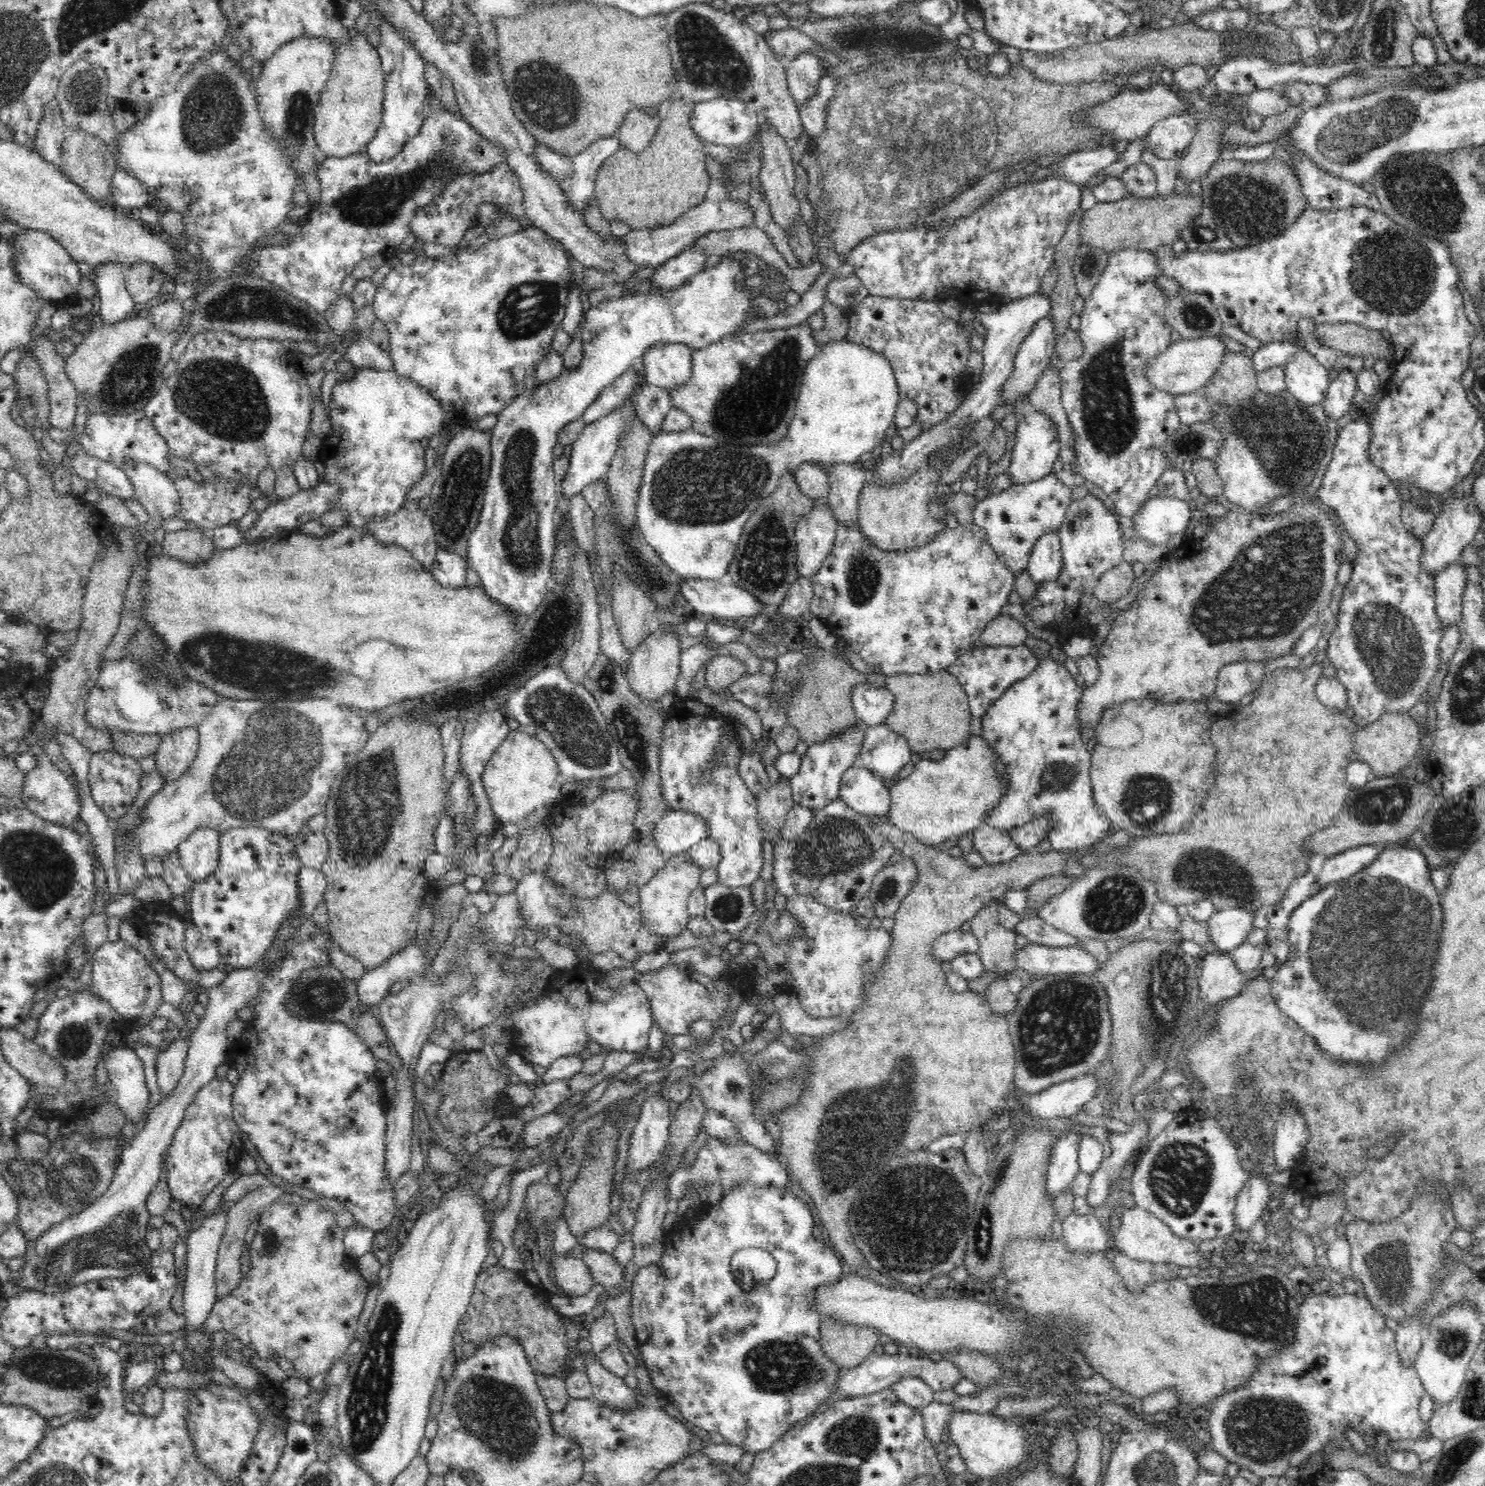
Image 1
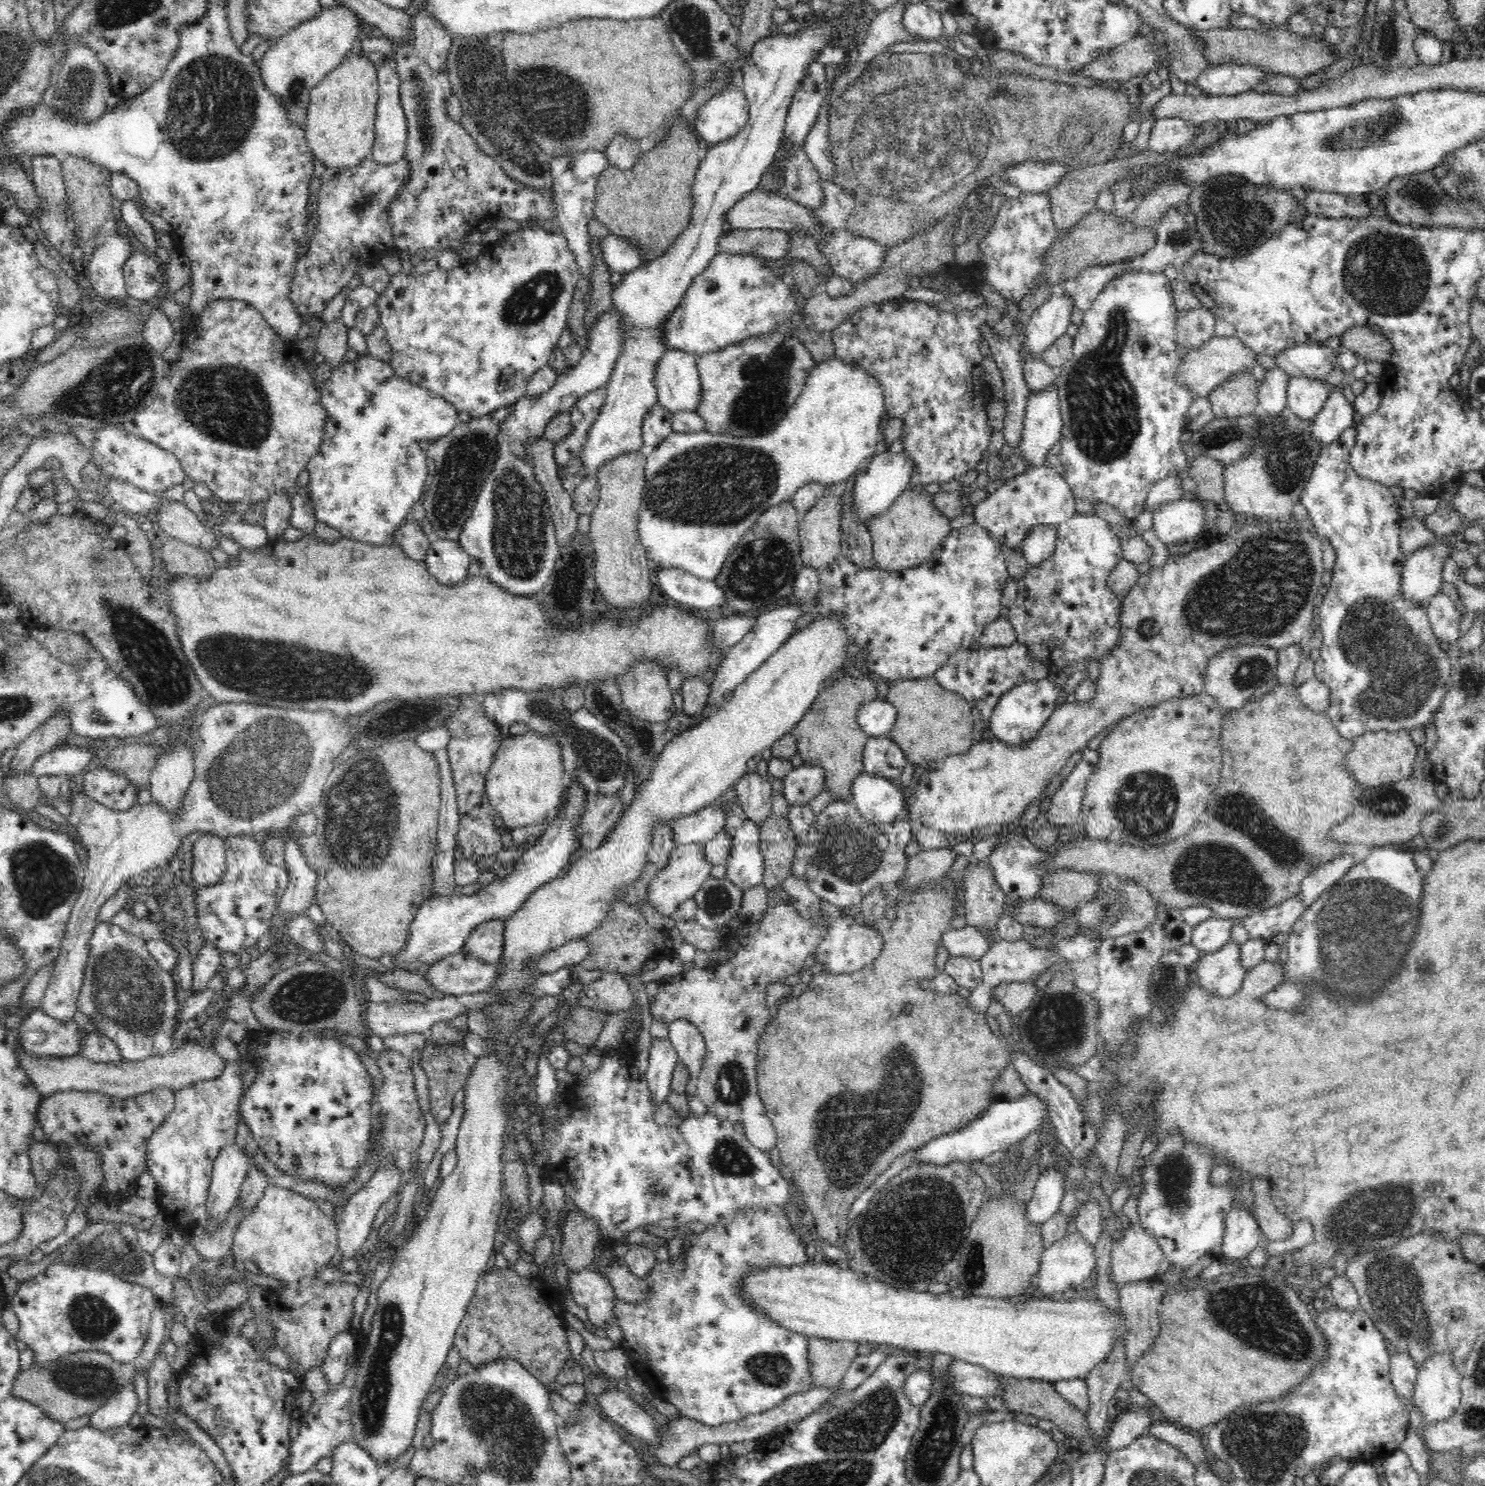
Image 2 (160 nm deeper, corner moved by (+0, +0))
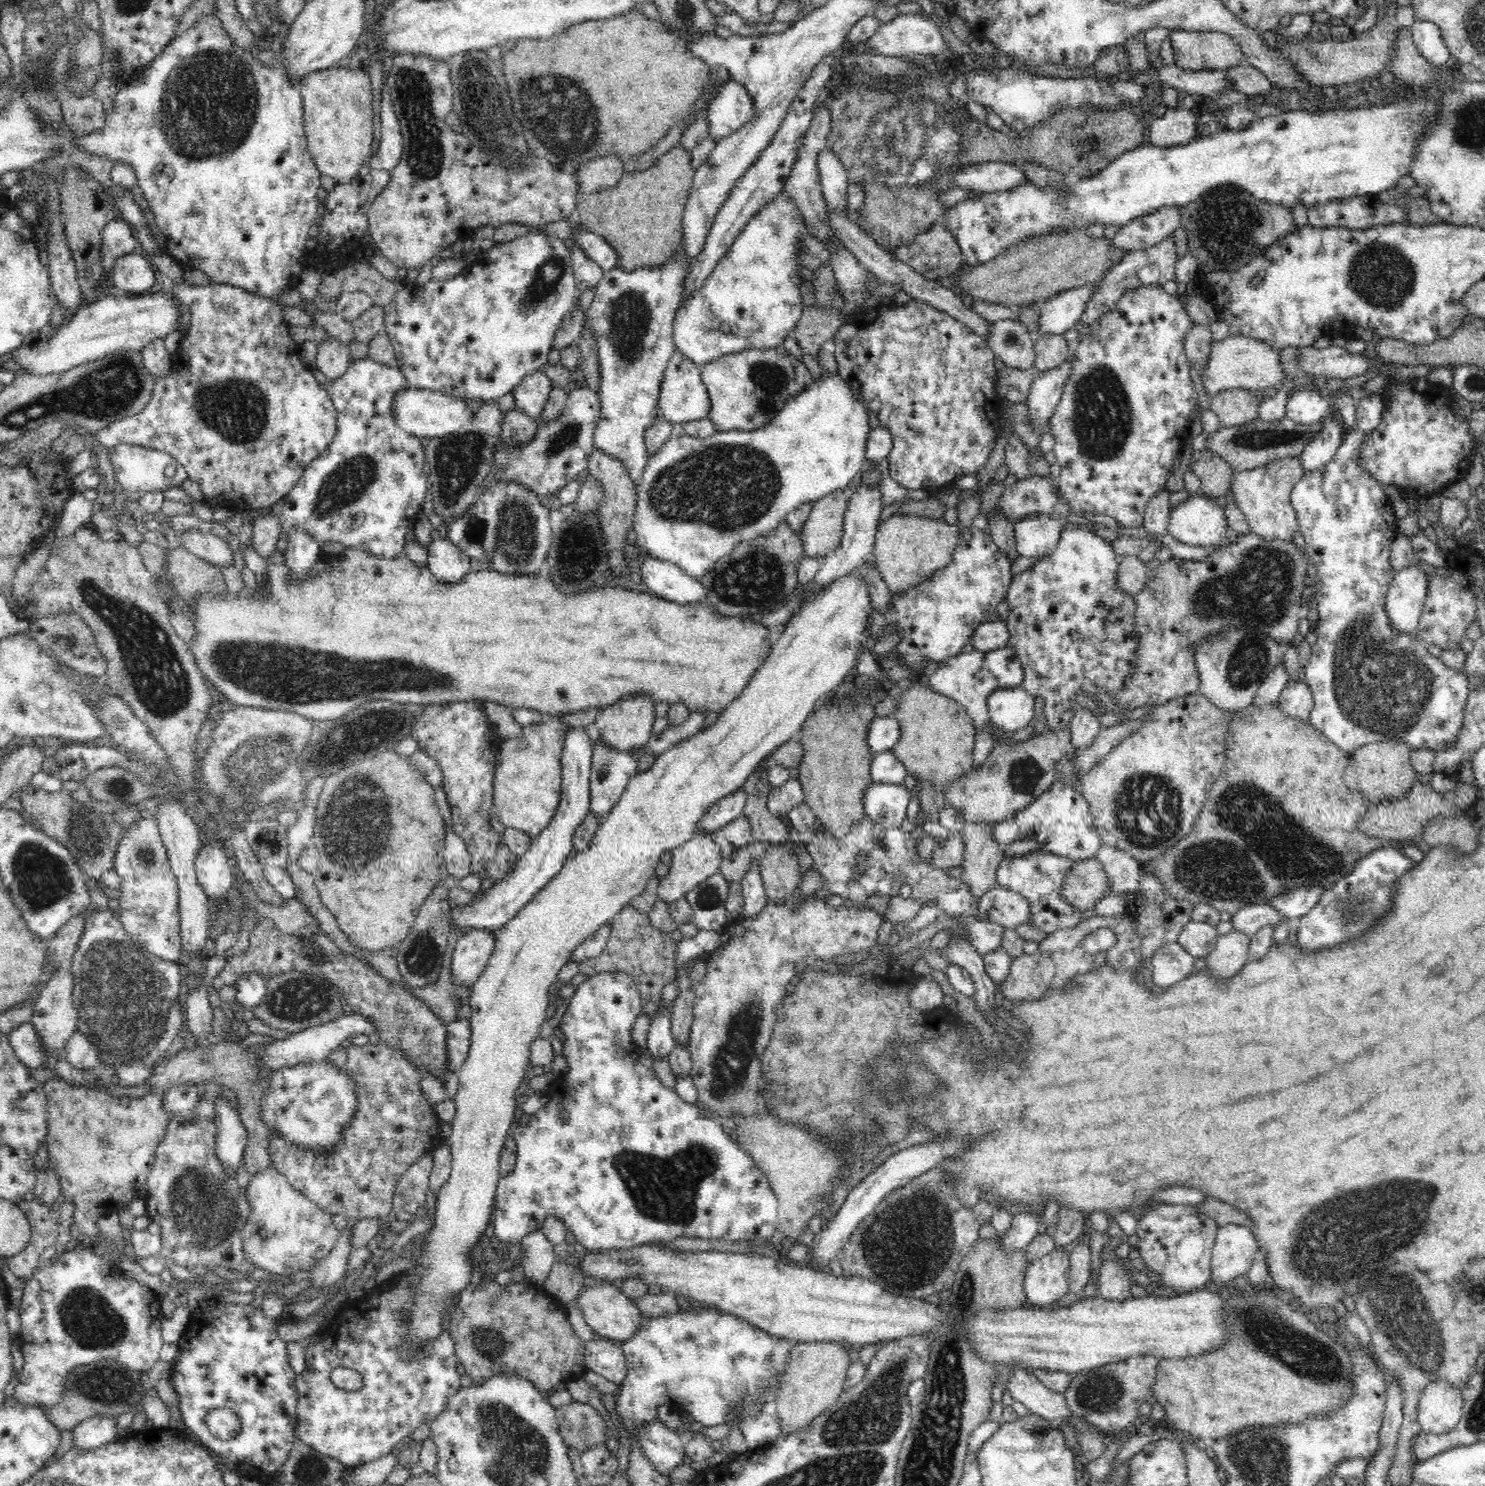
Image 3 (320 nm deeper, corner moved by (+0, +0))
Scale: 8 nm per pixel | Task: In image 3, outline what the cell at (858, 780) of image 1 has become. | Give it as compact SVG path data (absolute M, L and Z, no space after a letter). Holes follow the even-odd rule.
M874 783L864 798L867 817L884 828L907 826L906 810L910 804L911 792L902 784Z

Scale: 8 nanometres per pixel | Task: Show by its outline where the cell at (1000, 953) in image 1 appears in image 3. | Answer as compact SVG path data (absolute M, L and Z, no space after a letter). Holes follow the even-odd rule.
M966 823L962 827L965 854L960 879L979 900L997 883L996 873L1005 853L992 835L992 825Z

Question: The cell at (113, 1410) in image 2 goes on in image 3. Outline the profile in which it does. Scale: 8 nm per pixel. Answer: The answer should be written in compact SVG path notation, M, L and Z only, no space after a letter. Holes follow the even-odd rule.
M96 1416L84 1420L72 1431L73 1446L82 1450L94 1450L108 1442L116 1440L116 1419L118 1416Z

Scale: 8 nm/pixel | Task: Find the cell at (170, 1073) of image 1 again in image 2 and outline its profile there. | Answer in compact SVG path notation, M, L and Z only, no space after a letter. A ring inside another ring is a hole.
M156 1088L130 1098L101 1092L66 1091L44 1096L37 1114L48 1143L70 1149L82 1145L102 1157L102 1182L98 1197L120 1204L135 1194L137 1178L147 1169L147 1143L175 1107L175 1092Z

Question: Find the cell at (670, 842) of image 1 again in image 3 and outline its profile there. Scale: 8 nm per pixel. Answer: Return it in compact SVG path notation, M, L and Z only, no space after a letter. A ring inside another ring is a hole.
M743 788L732 792L710 807L710 810L700 820L698 828L706 833L715 833L723 826L742 815L746 806L746 792Z

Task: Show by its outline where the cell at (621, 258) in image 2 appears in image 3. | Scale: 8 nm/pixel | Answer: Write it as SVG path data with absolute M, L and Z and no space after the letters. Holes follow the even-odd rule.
M578 232L569 238L569 244L576 244L584 249L584 253L591 258L603 272L615 269L617 267L619 256L616 251L606 243L606 240L592 232Z

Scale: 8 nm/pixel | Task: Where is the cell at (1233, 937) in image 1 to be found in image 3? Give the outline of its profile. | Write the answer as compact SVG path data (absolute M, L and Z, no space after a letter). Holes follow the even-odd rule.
M1192 919L1180 932L1177 941L1192 956L1206 958L1212 952L1218 937L1216 926Z

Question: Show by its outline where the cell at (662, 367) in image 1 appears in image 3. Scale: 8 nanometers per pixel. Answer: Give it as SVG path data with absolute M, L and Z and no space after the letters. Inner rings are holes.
M675 349L664 373L658 403L660 416L668 422L684 424L684 422L702 420L709 416L710 397L701 377L701 367L690 360L690 357L684 356L684 353Z

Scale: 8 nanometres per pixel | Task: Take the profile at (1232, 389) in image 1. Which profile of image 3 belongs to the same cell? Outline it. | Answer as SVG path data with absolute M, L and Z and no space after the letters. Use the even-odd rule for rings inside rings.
M1223 390L1210 397L1209 402L1221 426L1242 426L1259 418L1259 401L1251 390Z

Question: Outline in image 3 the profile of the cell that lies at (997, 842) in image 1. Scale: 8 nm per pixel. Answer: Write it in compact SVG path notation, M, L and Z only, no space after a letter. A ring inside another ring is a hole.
M1048 851L1028 858L1026 855L1013 855L1011 857L1005 855L996 873L997 883L1006 890L1021 894L1028 900L1031 910L1031 917L1028 919L1030 926L1036 926L1038 930L1046 934L1076 928L1082 922L1082 911L1064 901L1064 897L1060 893L1064 878L1075 862L1071 858Z

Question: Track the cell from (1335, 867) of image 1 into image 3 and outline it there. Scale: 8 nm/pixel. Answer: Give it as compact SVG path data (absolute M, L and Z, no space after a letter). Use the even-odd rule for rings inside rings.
M1321 884L1300 886L1300 888L1294 888L1288 894L1274 896L1269 900L1269 906L1275 908L1282 916L1292 921L1308 914L1308 911L1313 906L1316 906L1325 890L1326 888Z

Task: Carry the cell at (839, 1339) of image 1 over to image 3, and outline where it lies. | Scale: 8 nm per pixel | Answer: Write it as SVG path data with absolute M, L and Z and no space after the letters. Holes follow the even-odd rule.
M841 1342L795 1343L793 1344L785 1379L781 1380L775 1406L781 1432L797 1434L809 1426L815 1418L832 1407L846 1388L846 1370L850 1366L849 1347Z

